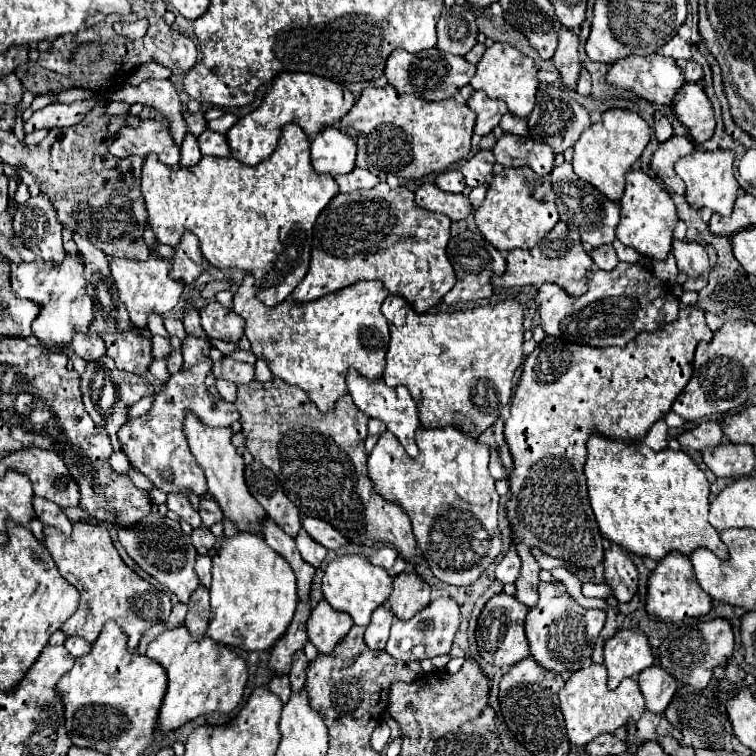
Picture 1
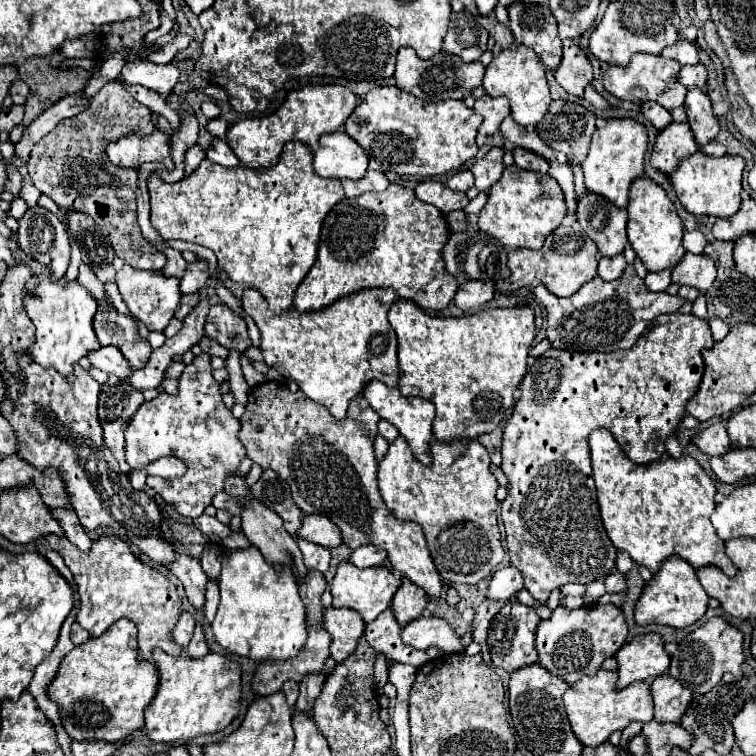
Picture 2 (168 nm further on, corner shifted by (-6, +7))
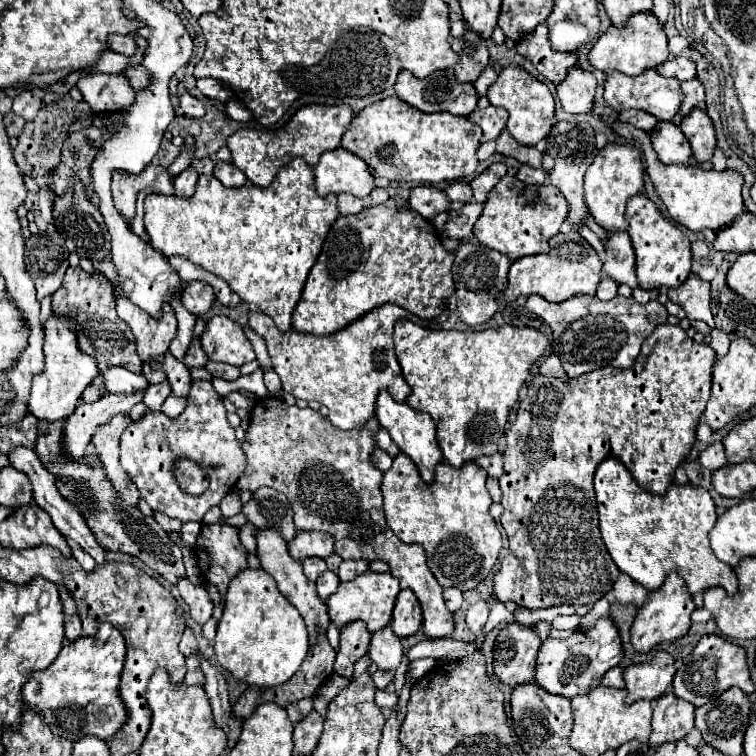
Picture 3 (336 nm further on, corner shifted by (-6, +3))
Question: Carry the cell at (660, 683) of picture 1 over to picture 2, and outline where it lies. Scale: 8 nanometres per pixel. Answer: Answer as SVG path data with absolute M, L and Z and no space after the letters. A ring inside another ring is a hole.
M662 674L650 686L654 698L654 720L678 724L692 702L692 692L676 682L672 676Z

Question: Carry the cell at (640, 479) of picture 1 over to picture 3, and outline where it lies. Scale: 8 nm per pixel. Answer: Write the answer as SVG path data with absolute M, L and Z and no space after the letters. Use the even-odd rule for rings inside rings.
M606 458L594 474L594 490L600 514L600 532L606 548L620 568L646 590L662 586L666 574L676 572L688 582L692 594L710 586L722 586L730 596L738 590L732 566L714 558L708 532L716 522L716 504L708 490L694 484L672 484L666 494L650 494L638 486L618 458Z

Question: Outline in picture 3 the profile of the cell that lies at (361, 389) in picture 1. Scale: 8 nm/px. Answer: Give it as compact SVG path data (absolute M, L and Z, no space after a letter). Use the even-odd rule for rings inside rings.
M382 390L378 394L378 400L376 400L376 416L378 416L380 426L390 432L390 436L398 444L398 448L414 460L414 464L420 470L422 480L426 484L432 484L432 480L434 480L434 466L438 462L442 462L440 446L436 442L436 426L434 426L432 418L428 418L428 414L424 414L424 412L412 410L406 402L396 402L386 390Z

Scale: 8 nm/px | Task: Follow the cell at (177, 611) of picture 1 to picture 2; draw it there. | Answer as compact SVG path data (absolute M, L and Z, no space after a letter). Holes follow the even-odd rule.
M182 612L182 616L180 616L178 624L176 624L174 632L172 632L172 638L174 638L174 642L178 642L180 646L184 646L184 648L186 648L186 646L188 646L188 642L190 642L190 638L192 638L194 626L196 626L196 622L194 622L194 616L192 616L190 612Z

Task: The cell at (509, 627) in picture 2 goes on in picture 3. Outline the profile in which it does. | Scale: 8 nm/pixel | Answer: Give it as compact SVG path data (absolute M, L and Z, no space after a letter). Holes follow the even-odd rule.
M518 622L506 624L494 644L494 674L500 682L508 686L532 682L540 642L536 628Z

